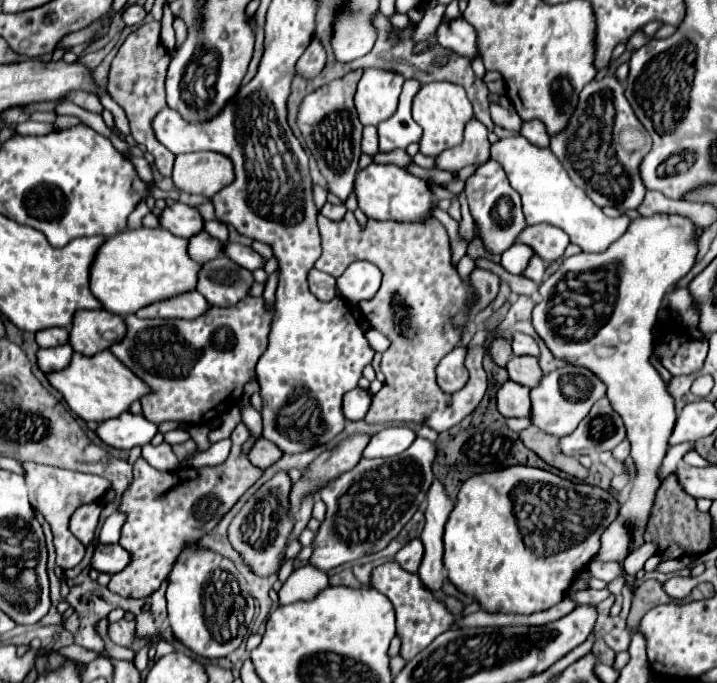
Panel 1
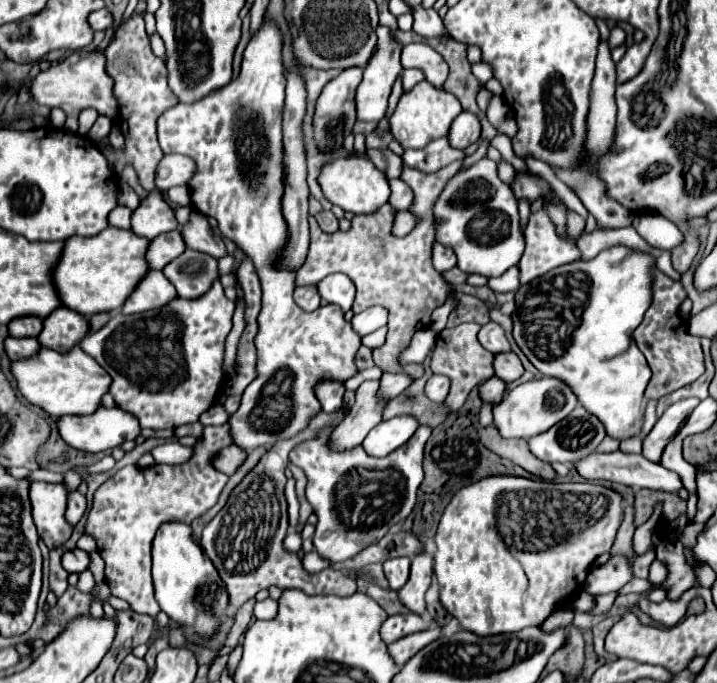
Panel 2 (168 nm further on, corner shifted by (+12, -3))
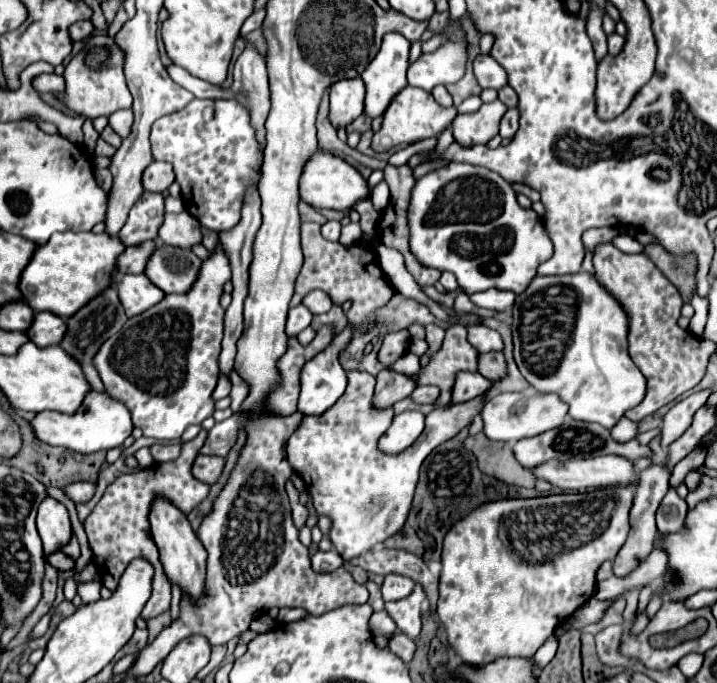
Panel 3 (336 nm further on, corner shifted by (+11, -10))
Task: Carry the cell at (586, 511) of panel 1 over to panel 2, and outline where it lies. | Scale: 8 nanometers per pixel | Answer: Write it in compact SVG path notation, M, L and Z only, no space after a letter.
M498 475L498 477L480 479L480 481L476 481L468 487L462 487L452 497L448 507L444 509L442 525L438 525L438 533L436 533L434 573L436 573L438 585L440 585L440 603L444 605L444 609L452 617L456 617L460 621L464 631L472 631L480 637L522 631L524 627L540 627L544 623L544 619L548 619L548 615L552 615L560 605L564 605L568 599L576 597L576 593L580 593L584 589L584 579L588 577L592 563L602 553L612 549L614 539L616 539L616 531L622 523L622 515L624 515L624 509L622 509L620 493L614 491L614 489L602 487L602 485L594 485L594 483L550 483L550 481L532 481L532 479L524 479L524 477Z

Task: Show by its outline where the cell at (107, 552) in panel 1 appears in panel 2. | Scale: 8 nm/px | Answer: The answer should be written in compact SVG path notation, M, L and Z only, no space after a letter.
M82 549L64 551L64 555L62 555L62 567L64 567L68 573L82 573L84 569L88 569L88 565L90 565L88 553L82 551Z

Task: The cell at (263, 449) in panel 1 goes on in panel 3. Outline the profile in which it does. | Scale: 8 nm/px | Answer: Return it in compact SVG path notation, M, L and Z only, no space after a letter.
M199 456L193 464L193 474L205 484L215 484L223 472L225 458L223 456Z

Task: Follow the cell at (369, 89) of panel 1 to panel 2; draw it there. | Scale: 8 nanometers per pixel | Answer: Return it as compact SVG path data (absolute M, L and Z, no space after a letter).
M380 25L376 29L376 33L378 33L378 47L376 47L372 59L368 61L368 65L364 67L364 79L356 91L356 109L358 109L358 119L362 119L362 121L380 121L386 115L392 85L398 79L398 75L402 73L402 65L400 65L402 43L394 39L392 29L388 29L388 27Z

